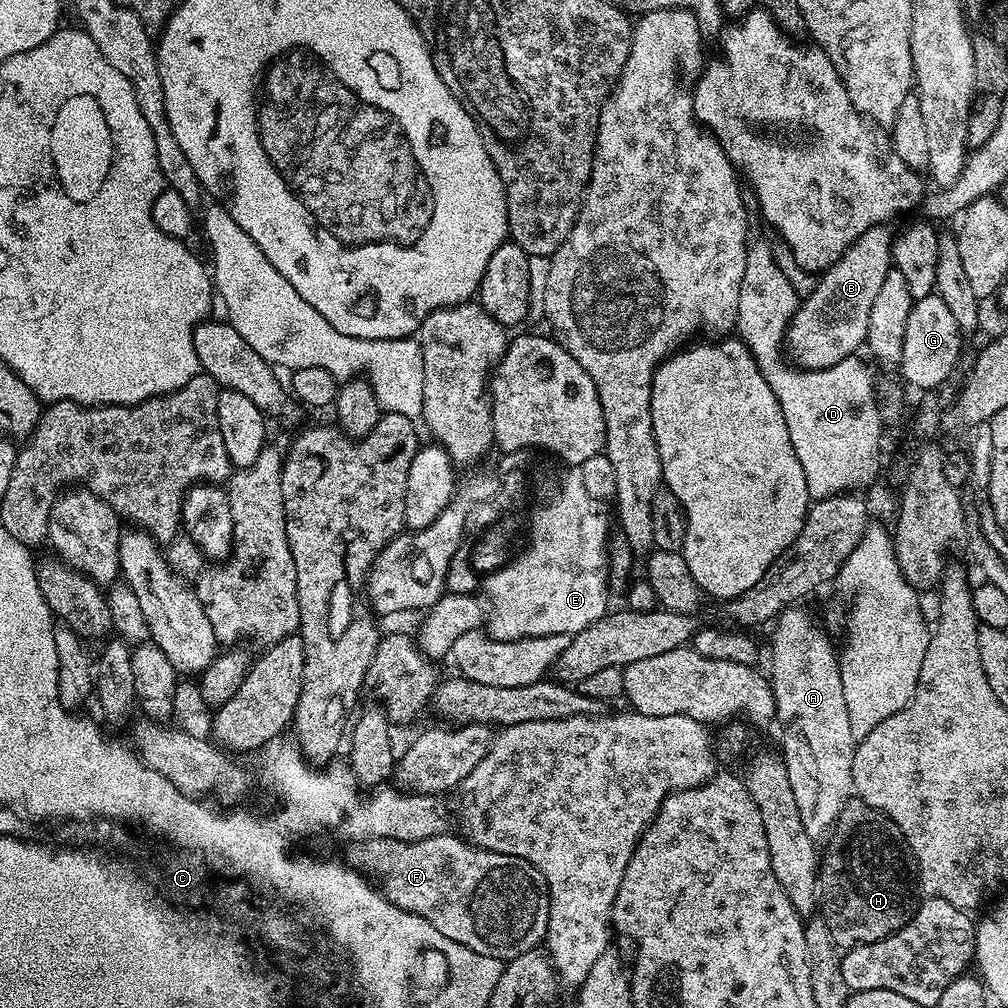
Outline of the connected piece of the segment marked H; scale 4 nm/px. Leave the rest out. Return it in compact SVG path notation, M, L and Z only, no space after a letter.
M859 798L849 799L844 808L838 814L836 824L832 828L832 834L826 841L826 847L823 849L822 859L820 861L820 890L819 890L819 911L822 913L822 919L826 922L826 926L830 930L830 938L834 938L834 942L840 949L847 950L854 946L862 946L870 942L878 942L882 938L886 938L890 934L894 934L898 930L902 930L902 926L906 926L910 922L910 918L916 913L918 907L918 884L914 879L914 861L912 853L908 851L908 843L904 841L902 830L898 830L898 826L884 812L880 812L876 808L870 807Z

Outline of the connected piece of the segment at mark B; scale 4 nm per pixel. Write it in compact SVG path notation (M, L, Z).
M877 222L853 241L852 245L843 254L819 273L816 289L808 297L799 301L796 313L788 324L786 333L786 352L791 363L797 368L805 370L822 370L842 362L848 356L854 356L865 347L870 326L870 310L874 307L874 297L878 295L882 282L886 282L888 269L893 267L892 246L894 232Z

